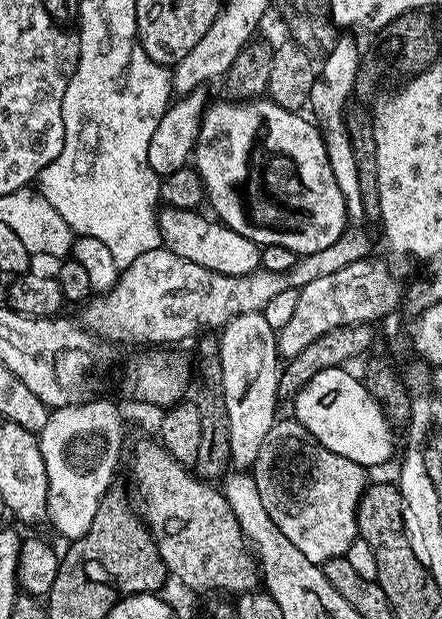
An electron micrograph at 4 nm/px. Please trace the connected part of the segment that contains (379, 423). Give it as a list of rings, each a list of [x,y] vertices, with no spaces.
[[[342,366],[320,370],[293,397],[292,416],[305,426],[308,434],[332,450],[332,454],[340,454],[340,458],[348,458],[367,470],[373,470],[393,454],[395,433],[376,399],[365,389],[363,381],[346,370]]]

